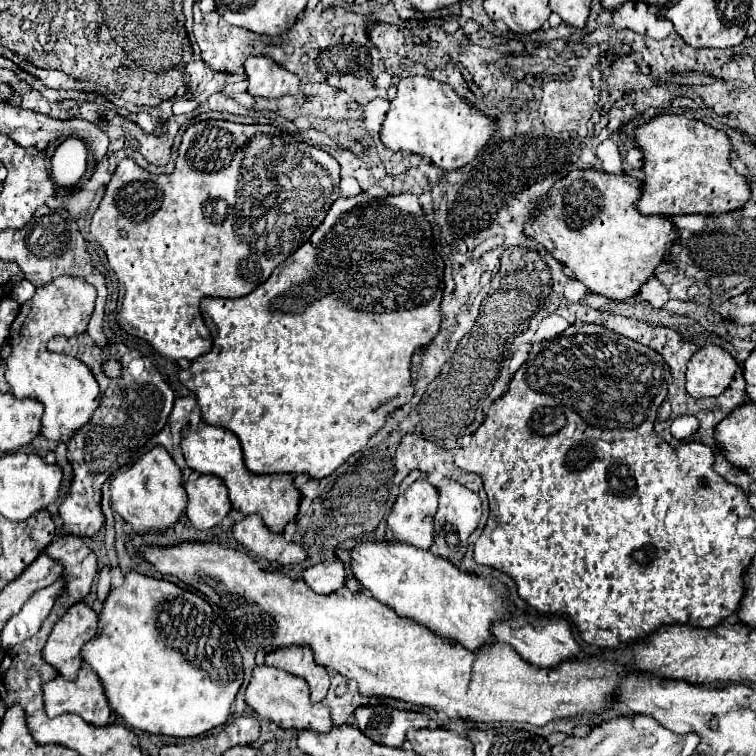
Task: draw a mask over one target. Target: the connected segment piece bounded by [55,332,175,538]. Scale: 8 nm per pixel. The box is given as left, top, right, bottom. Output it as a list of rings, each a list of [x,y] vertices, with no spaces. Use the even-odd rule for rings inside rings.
[[[87,332],[75,338],[57,338],[55,344],[57,348],[61,348],[59,352],[71,354],[79,358],[81,362],[85,362],[91,368],[93,376],[97,378],[99,386],[103,388],[101,402],[93,418],[89,420],[89,424],[81,426],[67,444],[67,460],[73,466],[73,480],[71,480],[67,498],[59,506],[59,514],[63,518],[61,534],[63,536],[73,534],[73,536],[85,538],[85,536],[97,534],[105,522],[103,512],[101,512],[103,482],[109,476],[121,470],[127,470],[139,458],[139,452],[145,446],[145,442],[151,440],[151,436],[157,434],[165,426],[169,412],[173,408],[175,396],[169,384],[157,372],[157,368],[145,356],[141,356],[137,350],[127,348],[125,344],[109,344],[105,348],[99,348]],[[105,360],[115,360],[123,368],[121,384],[119,384],[121,390],[119,392],[113,390],[113,396],[109,392],[111,378],[107,378],[103,372]]]

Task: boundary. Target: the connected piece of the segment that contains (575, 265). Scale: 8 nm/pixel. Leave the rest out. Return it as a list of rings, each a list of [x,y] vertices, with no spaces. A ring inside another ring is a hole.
[[[573,170],[557,180],[539,200],[537,214],[525,222],[525,236],[543,244],[555,260],[569,266],[589,292],[611,300],[625,300],[639,292],[641,284],[663,262],[667,244],[677,240],[677,228],[665,216],[643,216],[635,208],[641,180],[627,174]]]

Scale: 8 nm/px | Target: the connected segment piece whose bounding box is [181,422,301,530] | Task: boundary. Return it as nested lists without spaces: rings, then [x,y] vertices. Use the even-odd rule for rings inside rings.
[[[201,422],[195,430],[187,430],[181,438],[181,450],[187,460],[187,466],[199,474],[215,474],[219,476],[227,490],[229,500],[235,510],[247,514],[259,514],[267,528],[271,530],[283,530],[287,522],[297,518],[301,494],[293,486],[291,474],[253,474],[247,472],[247,466],[243,462],[243,450],[239,438],[221,426],[209,426]]]

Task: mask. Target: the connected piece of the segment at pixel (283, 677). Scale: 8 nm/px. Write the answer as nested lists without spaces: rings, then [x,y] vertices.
[[[257,666],[251,678],[251,684],[245,690],[247,704],[257,712],[259,718],[273,720],[281,728],[293,730],[315,730],[319,734],[327,734],[333,728],[331,710],[325,704],[311,704],[309,700],[309,686],[301,676],[291,672],[271,668],[271,666]]]

